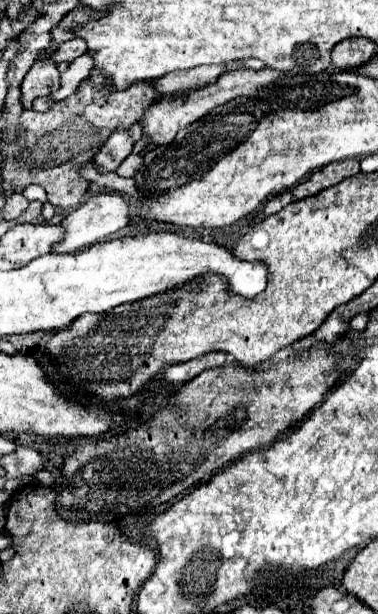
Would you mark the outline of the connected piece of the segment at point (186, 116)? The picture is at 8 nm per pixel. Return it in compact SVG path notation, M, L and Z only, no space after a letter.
M234 70L234 72L228 72L224 76L220 76L220 80L212 86L204 86L204 88L198 88L198 90L190 90L190 92L178 92L174 94L174 98L162 98L158 100L156 104L152 104L146 114L144 114L144 134L152 136L154 142L158 144L170 144L174 142L174 136L178 134L178 130L190 126L192 122L196 122L198 118L206 116L208 112L212 112L216 106L220 104L226 104L238 96L256 96L260 88L264 86L272 86L272 82L276 82L278 78L284 78L284 76L292 76L292 74L280 74L276 70L260 70L260 72L254 72L254 70Z

